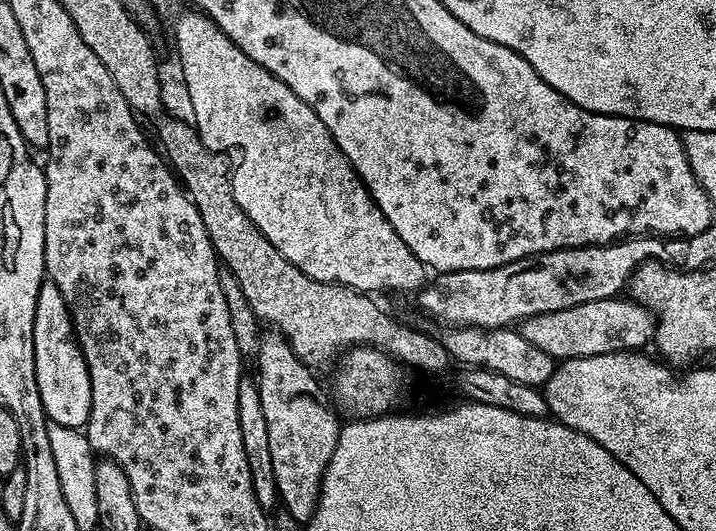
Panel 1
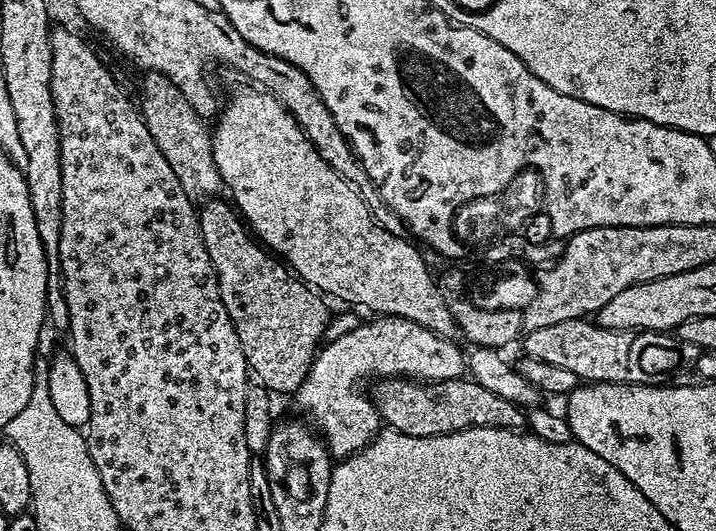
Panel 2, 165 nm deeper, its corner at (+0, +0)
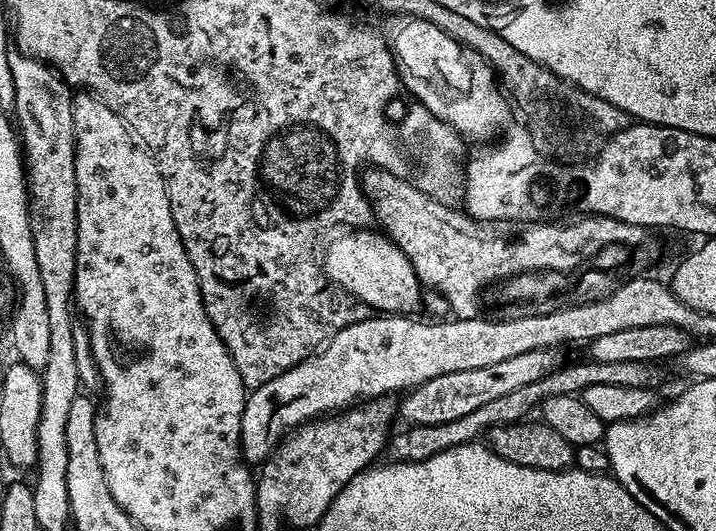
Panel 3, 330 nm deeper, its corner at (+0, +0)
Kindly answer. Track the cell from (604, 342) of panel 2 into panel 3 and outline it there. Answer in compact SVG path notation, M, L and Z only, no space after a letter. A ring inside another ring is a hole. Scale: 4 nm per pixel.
M559 347L526 350L526 354L506 358L506 362L494 362L494 366L478 366L478 370L454 370L450 374L438 374L438 378L430 378L430 382L411 389L399 401L399 419L404 419L403 423L408 426L434 426L442 422L454 422L454 418L462 418L480 409L493 398L504 396L521 386L530 386L530 382L538 382L538 378L557 371L562 364L560 352Z

